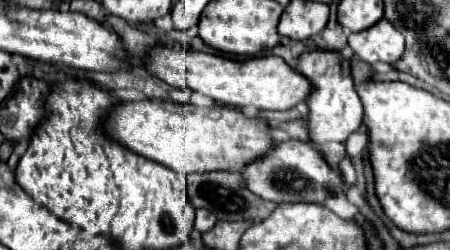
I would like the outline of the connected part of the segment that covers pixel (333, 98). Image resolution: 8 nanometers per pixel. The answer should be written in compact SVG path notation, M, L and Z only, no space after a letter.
M322 49L320 51L308 51L308 53L300 55L296 69L302 75L306 75L314 85L314 91L308 97L310 139L324 153L330 167L340 169L338 163L346 157L346 139L362 123L362 103L360 103L360 97L356 93L356 87L354 87L350 59L342 57L340 51L322 51Z

